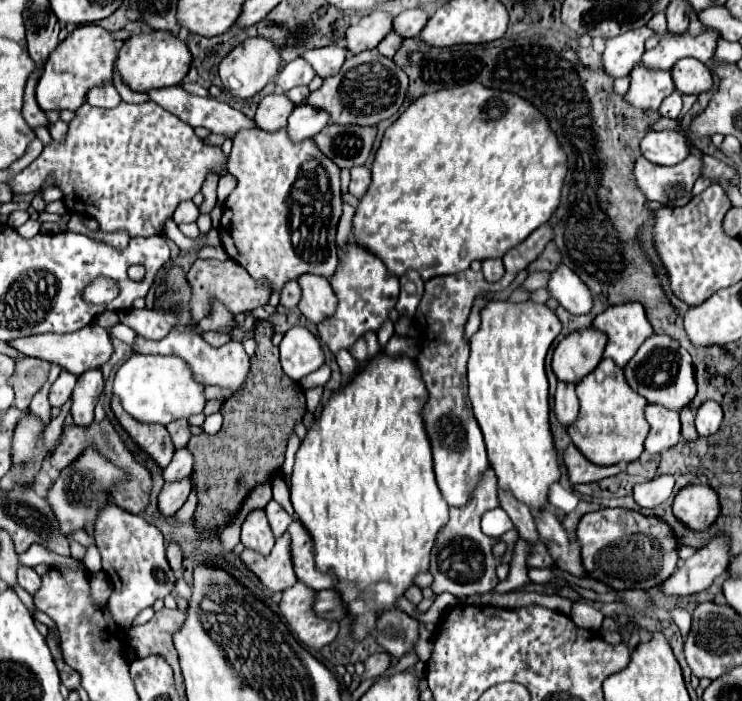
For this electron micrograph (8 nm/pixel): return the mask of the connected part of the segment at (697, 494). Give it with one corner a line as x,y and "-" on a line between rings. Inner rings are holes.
707,483
687,485
675,495
673,513
691,529
707,529
721,513
719,495

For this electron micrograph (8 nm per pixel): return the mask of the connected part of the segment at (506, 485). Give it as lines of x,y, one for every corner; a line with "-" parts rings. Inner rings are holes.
491,301
481,311
481,327
471,337
471,357
467,363
469,399
475,419
483,431
489,463
499,479
499,487
503,491
511,491
511,495
525,503
533,513
539,513
547,507
549,487
561,479
557,449
549,423
549,383
545,377
545,357
559,333
561,323
547,305
537,305
531,301

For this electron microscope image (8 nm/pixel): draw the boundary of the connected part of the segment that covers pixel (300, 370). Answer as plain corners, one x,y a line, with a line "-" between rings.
293,327
283,335
279,345
281,349
281,367
285,375
299,381
305,375
317,371
323,365
323,351
315,335
305,327

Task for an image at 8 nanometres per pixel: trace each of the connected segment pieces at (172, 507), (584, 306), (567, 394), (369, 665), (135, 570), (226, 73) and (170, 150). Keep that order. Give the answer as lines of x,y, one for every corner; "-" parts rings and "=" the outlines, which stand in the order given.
185,477
183,481
175,481
171,485
163,485
163,489
159,493
159,511
161,511
161,515
163,517
173,517
177,513
177,509
183,507
189,493
191,493
189,477
=
557,265
557,269
551,271
547,289
551,297
573,315
585,315
593,307
593,297
589,289
565,265
=
557,383
557,391
553,397
553,411
563,425
571,425
571,421
579,413
579,399
575,393
575,383
=
387,651
375,653
375,655
365,659
365,675
367,677
379,677
381,673
387,671
389,663
391,663
391,655
=
107,501
97,513
95,541
103,559
103,571
109,575
113,593
107,609
113,621
125,629
139,615
139,611
151,607
157,599
165,599
173,585
169,581
171,567
165,559
165,541
157,527
149,525
141,515
133,515
113,501
=
251,37
245,39
243,43
239,43
219,65
219,77
223,81
223,87
227,91
231,91
231,95
241,97
241,99
249,99
255,93
259,93
269,81
275,79
279,67
281,67
281,55
279,49
275,47
273,41
265,39
265,37
=
121,101
113,109
101,109
83,103
75,111
73,121
69,121
65,139
45,145
43,153
19,175
11,177
7,185
11,187
13,195
37,193
41,187
45,187
47,177
53,177
55,187
59,187
63,193
65,207
69,211
93,217
99,223
99,231
125,231
129,237
151,237
163,233
165,221
171,219
177,205
181,201
193,199
193,195
201,191
201,185
209,173
223,175
225,163
227,157
221,147
209,145
199,139
189,125
183,125
183,121
179,121
175,115
167,113
153,101
145,101
139,105

